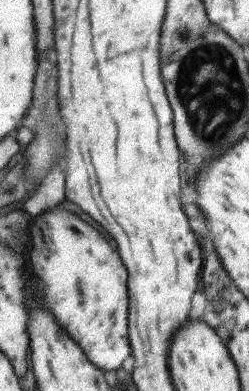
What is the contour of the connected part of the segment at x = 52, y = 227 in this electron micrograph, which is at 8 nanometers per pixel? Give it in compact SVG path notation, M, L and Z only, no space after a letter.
M58 205L41 213L39 216L32 217L28 225L28 238L26 250L30 258L28 260L30 262L30 271L35 275L38 294L41 294L38 295L38 301L55 315L58 325L61 325L75 339L75 342L79 343L80 348L83 349L89 361L101 370L117 371L121 368L121 364L125 362L125 358L129 358L129 355L132 354L128 335L128 270L125 268L119 252L113 250L113 246L107 242L107 238L99 233L97 229L85 223L77 215L70 213L69 207L64 210L58 207Z

